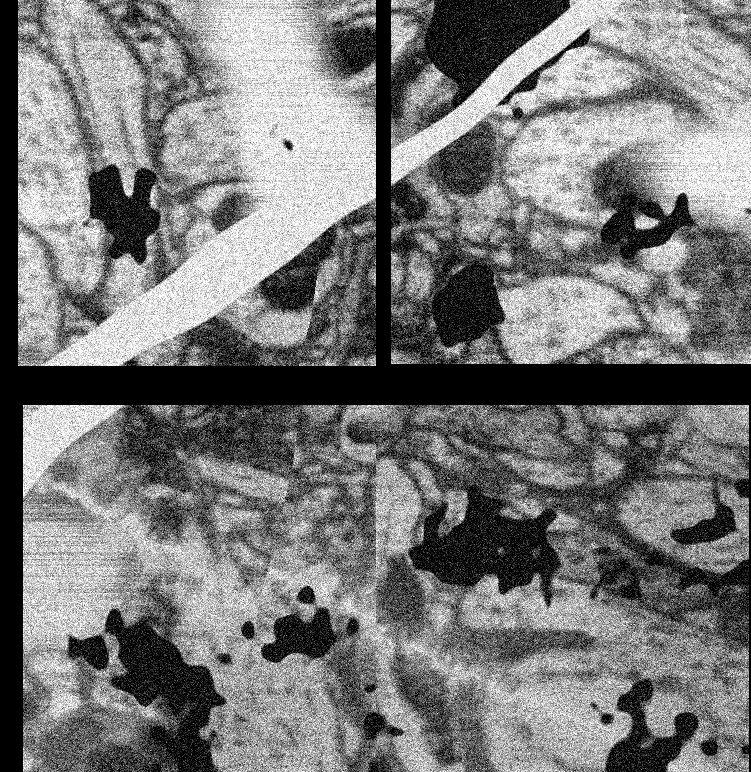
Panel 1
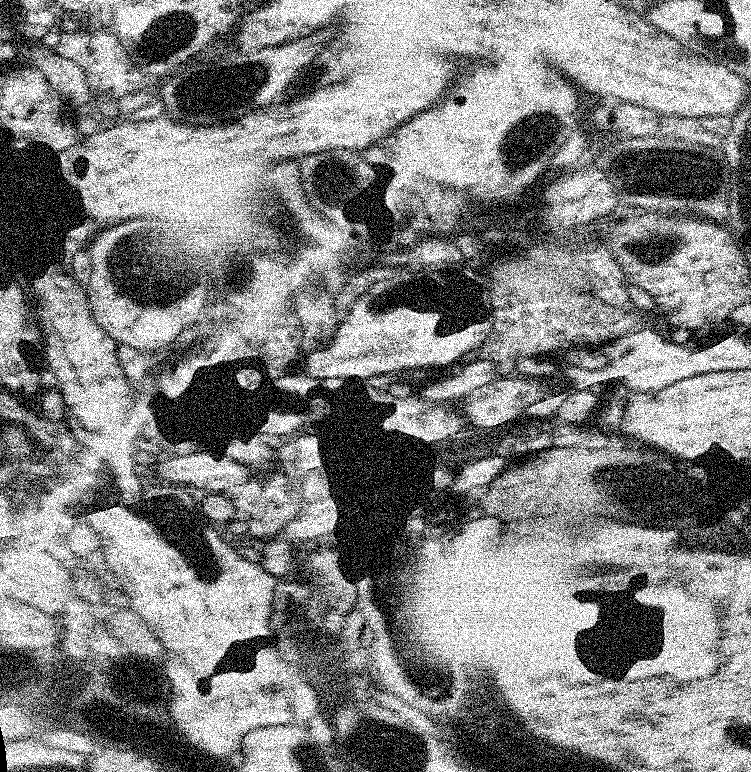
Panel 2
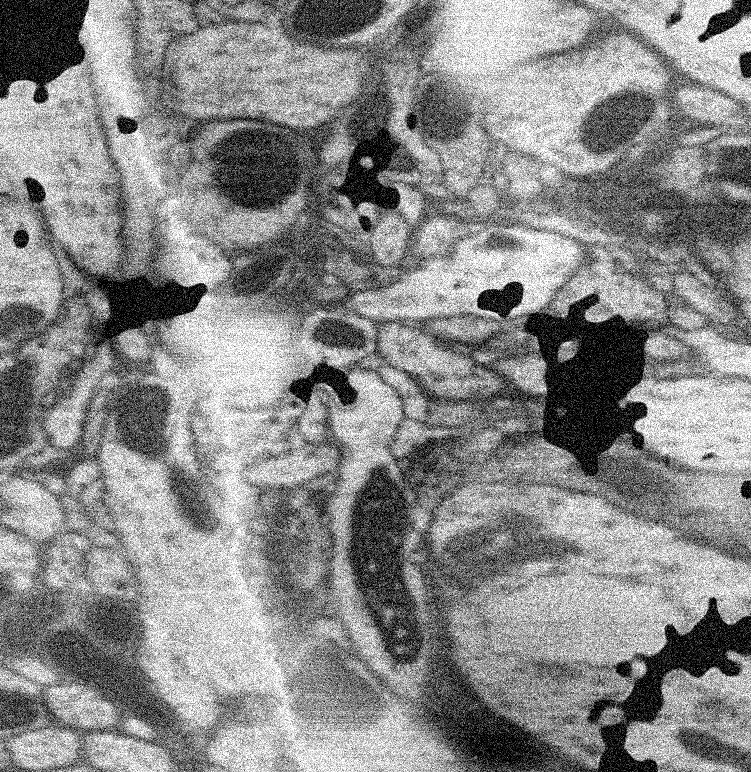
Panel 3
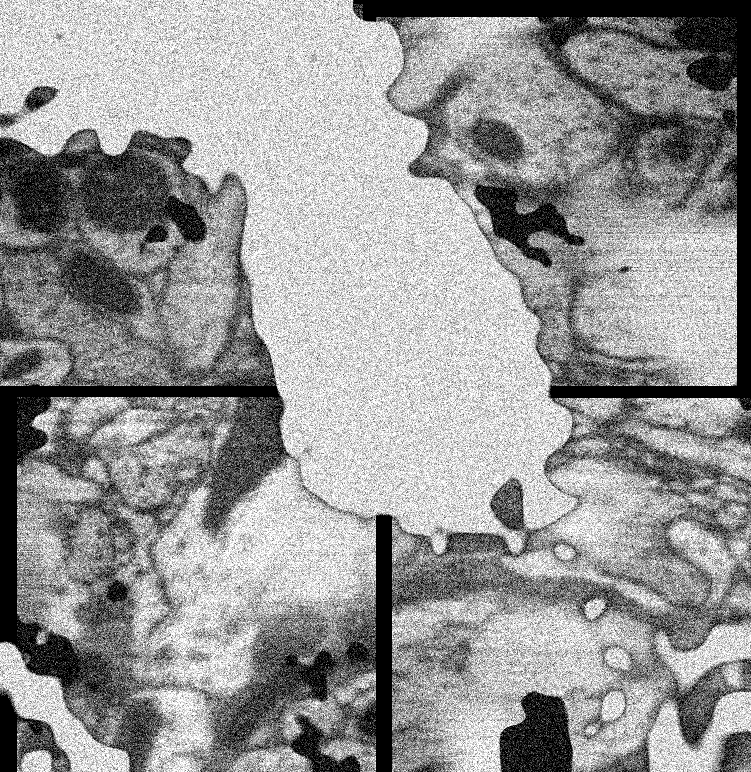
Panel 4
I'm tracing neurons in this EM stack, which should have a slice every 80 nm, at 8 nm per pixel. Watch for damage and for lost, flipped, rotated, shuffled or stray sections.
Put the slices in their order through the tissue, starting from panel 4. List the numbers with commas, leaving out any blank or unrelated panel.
4, 2, 3, 1

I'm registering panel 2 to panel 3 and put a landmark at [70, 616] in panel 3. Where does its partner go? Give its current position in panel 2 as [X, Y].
[94, 683]

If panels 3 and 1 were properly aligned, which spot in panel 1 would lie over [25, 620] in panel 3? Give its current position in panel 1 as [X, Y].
[73, 736]

